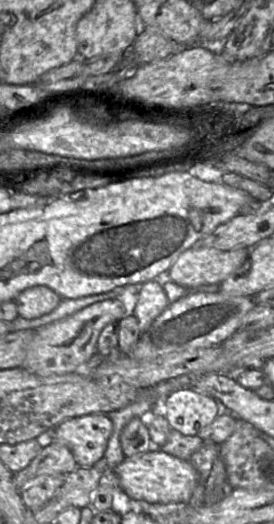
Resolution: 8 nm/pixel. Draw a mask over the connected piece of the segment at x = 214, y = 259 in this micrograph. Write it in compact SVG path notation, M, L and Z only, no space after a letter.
M192 246L168 270L170 280L185 288L221 283L247 260L250 249L223 251Z

